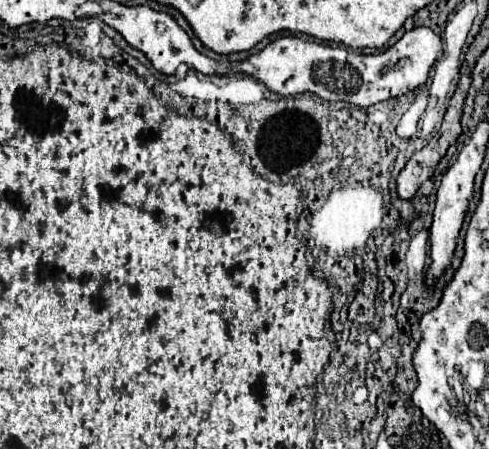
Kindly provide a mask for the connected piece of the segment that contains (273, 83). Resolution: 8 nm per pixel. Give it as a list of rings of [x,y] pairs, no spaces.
[[[422,26],[408,30],[394,46],[378,54],[350,54],[338,46],[332,48],[316,42],[304,42],[296,36],[282,36],[270,42],[260,54],[238,62],[236,70],[254,76],[272,92],[278,92],[282,96],[310,92],[324,100],[342,100],[366,108],[422,86],[428,80],[430,68],[440,56],[440,36],[434,34],[430,28]]]

